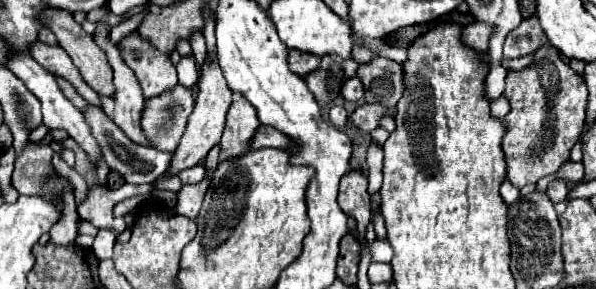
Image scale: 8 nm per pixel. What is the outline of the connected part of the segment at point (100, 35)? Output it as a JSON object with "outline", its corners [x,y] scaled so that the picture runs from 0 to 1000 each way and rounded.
{"outline":[[[176,69],[163,76],[163,104],[156,118],[156,138],[163,145],[163,159],[169,173],[176,173],[180,208],[190,235],[190,291],[193,291],[193,429],[203,436],[203,450],[227,491],[227,498],[247,498],[237,436],[233,436],[233,408],[237,408],[237,381],[240,381],[240,325],[237,325],[237,298],[230,284],[230,263],[223,256],[223,242],[206,215],[196,159],[186,145],[183,131],[186,90]]]}

